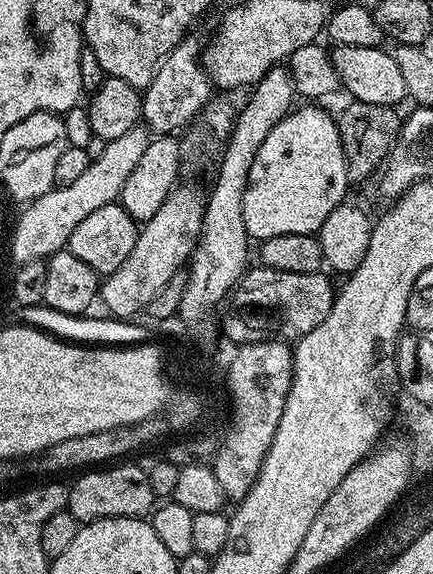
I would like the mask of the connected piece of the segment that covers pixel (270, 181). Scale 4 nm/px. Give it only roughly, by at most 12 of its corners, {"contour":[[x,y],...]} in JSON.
{"contour":[[303,103],[265,135],[243,210],[256,242],[318,234],[348,200],[334,116]]}

